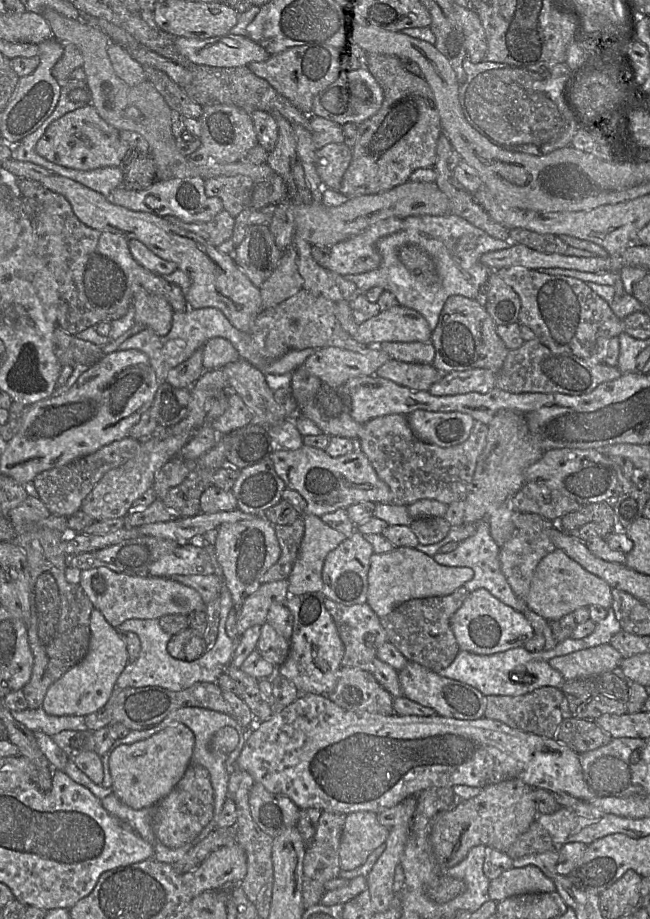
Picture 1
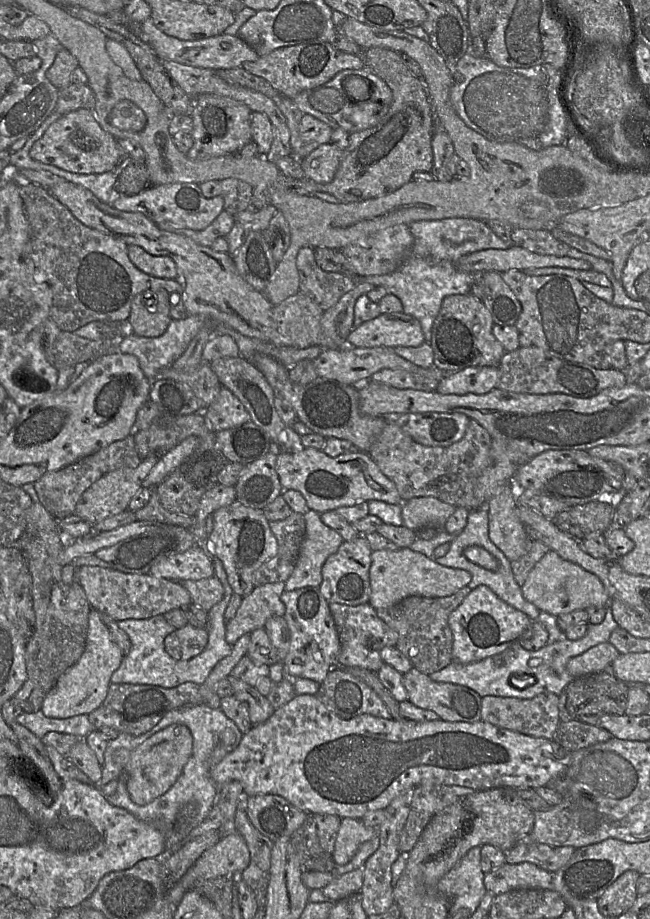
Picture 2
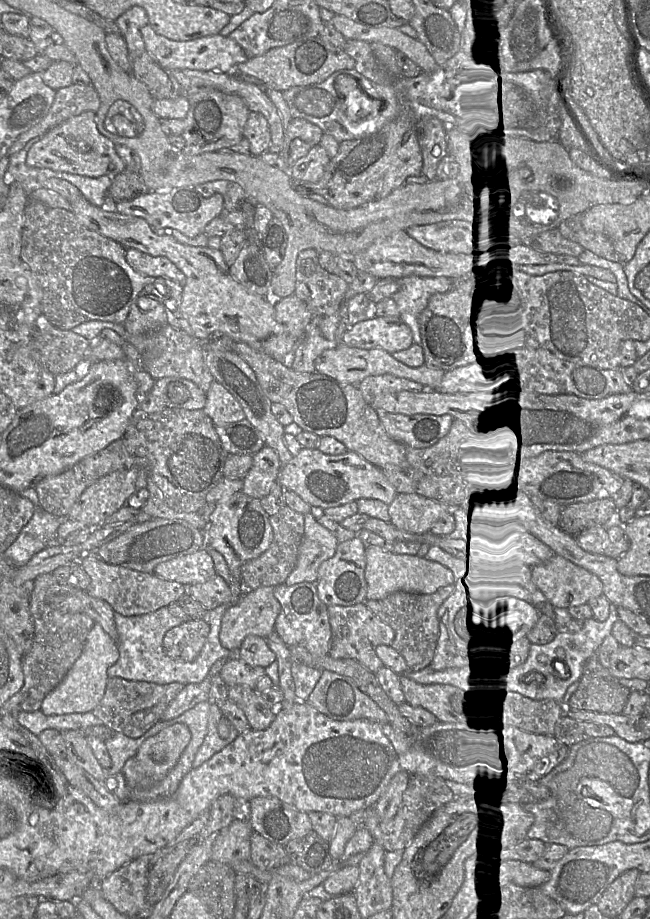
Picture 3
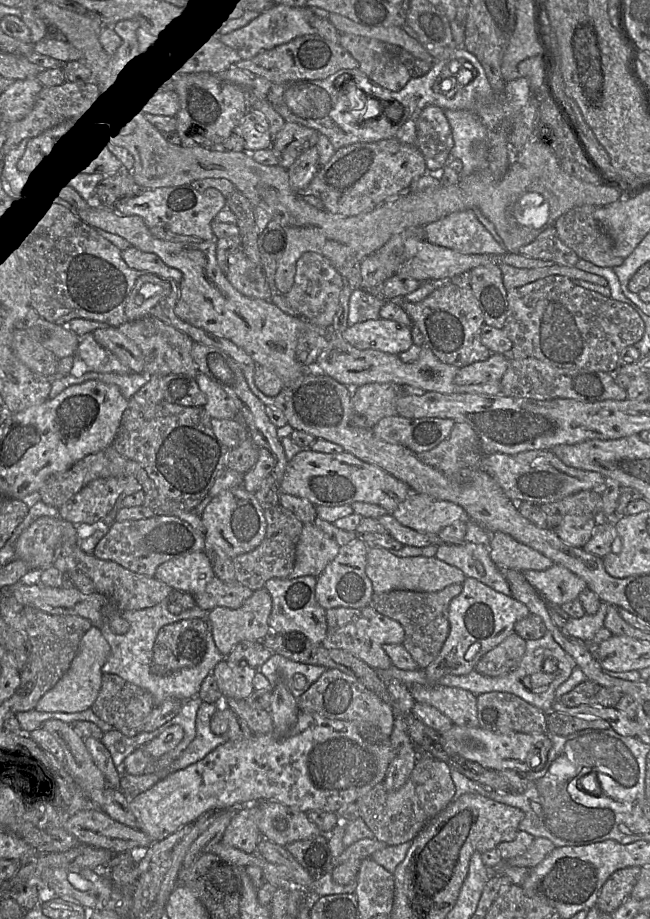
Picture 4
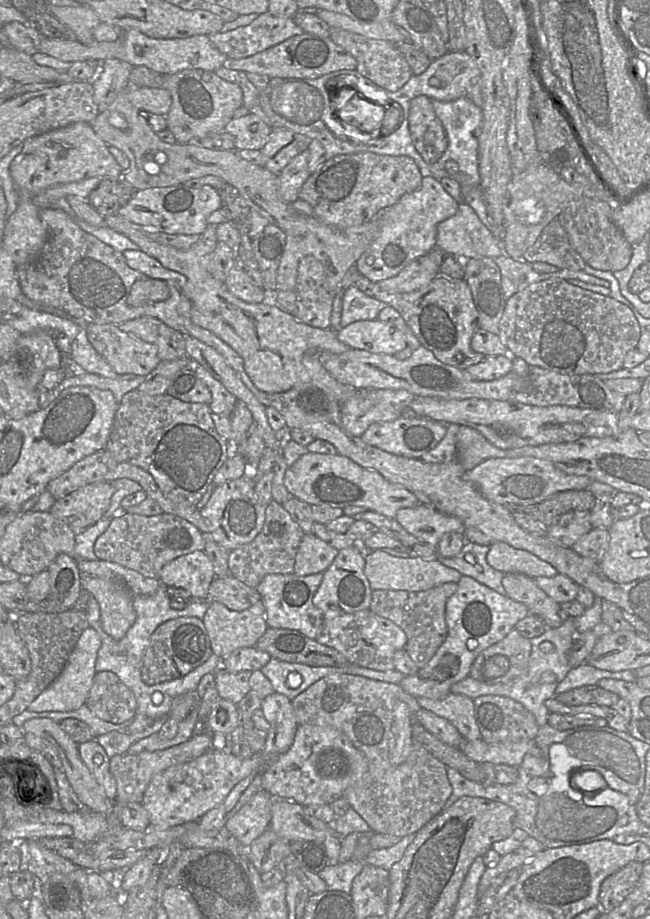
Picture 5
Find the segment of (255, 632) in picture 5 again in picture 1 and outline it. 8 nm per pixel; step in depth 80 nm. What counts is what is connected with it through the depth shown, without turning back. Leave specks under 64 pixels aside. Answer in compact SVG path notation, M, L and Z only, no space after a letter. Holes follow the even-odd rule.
M288 579L267 582L250 595L238 610L236 627L239 636L250 627L262 626L273 603L285 604L288 597Z

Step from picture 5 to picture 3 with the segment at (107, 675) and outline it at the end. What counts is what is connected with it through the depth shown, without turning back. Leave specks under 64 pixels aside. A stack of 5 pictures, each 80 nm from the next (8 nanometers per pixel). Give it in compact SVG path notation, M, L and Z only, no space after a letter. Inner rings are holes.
M108 677L105 693L92 712L103 725L114 733L139 738L161 720L165 709L184 687L184 684L176 682L161 685L145 681L131 681L120 677Z

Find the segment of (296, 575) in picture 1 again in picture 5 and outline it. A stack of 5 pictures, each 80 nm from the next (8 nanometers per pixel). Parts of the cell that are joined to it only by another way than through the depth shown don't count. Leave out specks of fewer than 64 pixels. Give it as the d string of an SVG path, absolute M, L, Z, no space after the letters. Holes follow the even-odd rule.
M304 534L296 554L293 574L307 576L323 573L333 563L338 553L339 550L315 534Z

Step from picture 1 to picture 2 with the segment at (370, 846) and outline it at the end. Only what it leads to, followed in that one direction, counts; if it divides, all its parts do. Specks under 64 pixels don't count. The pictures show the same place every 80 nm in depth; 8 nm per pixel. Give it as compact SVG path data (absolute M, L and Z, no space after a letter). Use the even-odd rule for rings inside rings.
M341 818L333 860L337 866L347 864L359 846L377 835L377 828L366 826L360 819Z

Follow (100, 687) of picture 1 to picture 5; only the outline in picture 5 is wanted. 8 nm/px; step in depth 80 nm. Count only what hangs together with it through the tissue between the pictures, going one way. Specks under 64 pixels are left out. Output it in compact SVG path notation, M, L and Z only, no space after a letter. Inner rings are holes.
M89 626L80 635L59 676L29 705L27 709L34 712L68 712L79 709L84 705L92 687L93 678L96 674L95 664L100 646L101 638L98 632Z

